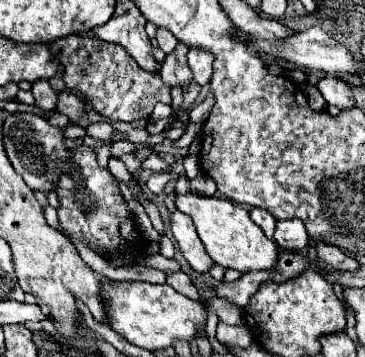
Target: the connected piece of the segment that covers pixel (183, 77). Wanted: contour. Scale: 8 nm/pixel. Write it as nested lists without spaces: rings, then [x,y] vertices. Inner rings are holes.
[[[178,43],[176,51],[166,55],[166,61],[164,61],[162,71],[160,71],[162,81],[166,85],[186,87],[192,81],[192,71],[190,71],[190,67],[186,63],[186,51],[188,51],[188,47],[184,43]]]

